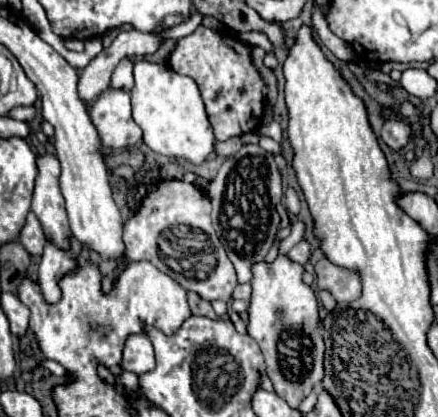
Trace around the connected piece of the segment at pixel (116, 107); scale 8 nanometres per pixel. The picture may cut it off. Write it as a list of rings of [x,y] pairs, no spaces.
[[[105,89],[91,105],[89,117],[103,147],[133,147],[141,139],[141,129],[131,117],[131,95],[123,89]]]

